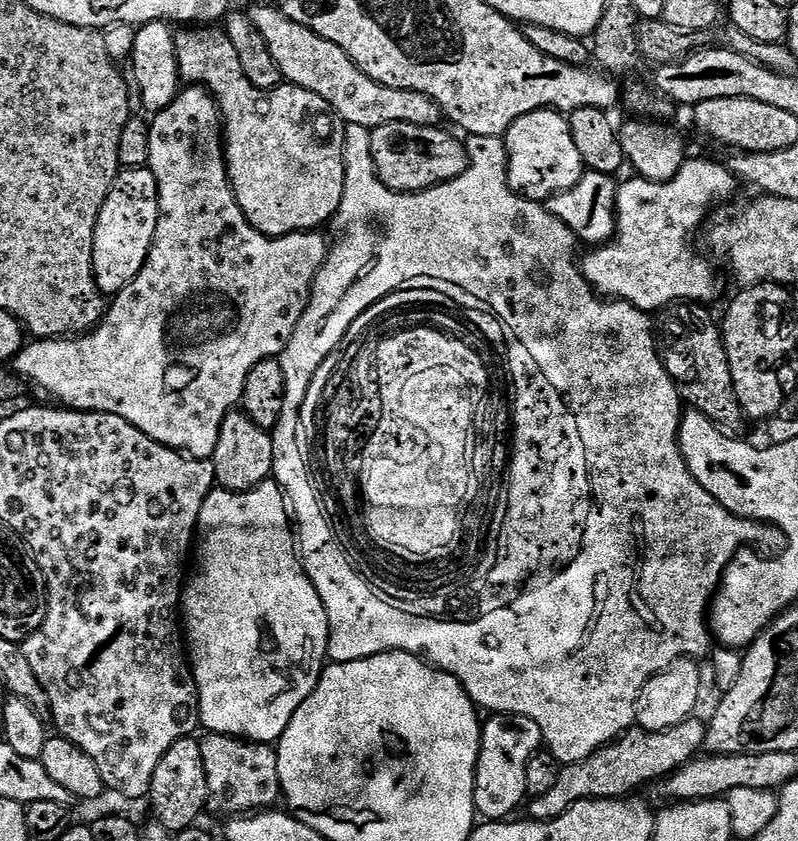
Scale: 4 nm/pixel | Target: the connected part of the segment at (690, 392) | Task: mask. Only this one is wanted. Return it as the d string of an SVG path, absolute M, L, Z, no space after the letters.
M677 302L669 304L658 316L658 328L664 331L658 340L658 351L664 361L664 369L672 376L672 381L680 389L680 399L689 409L706 414L716 423L718 428L736 430L746 424L746 417L742 406L738 402L738 394L734 394L734 382L730 374L730 362L724 349L724 337L719 323L716 324L708 317L709 309L703 304L691 302Z

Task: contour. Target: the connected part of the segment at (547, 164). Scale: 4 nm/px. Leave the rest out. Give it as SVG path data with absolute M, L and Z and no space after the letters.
M543 108L526 114L510 126L502 139L508 151L508 185L525 200L547 202L552 196L578 186L584 177L582 154L574 146L574 134L570 134L565 113Z

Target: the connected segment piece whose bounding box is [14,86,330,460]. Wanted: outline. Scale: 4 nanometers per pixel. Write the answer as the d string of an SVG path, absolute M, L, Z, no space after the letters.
M188 86L174 97L165 109L155 113L150 120L150 158L148 166L158 182L158 194L160 195L160 217L158 226L154 230L154 238L150 246L150 254L134 282L126 286L122 291L111 297L103 318L91 332L81 335L79 339L57 338L54 340L33 339L25 343L16 355L14 368L25 381L33 380L44 392L53 396L53 401L59 402L65 409L76 412L109 412L118 418L126 418L126 422L133 424L142 434L154 438L160 444L168 448L174 448L193 456L196 460L209 459L218 446L218 434L222 422L228 412L233 411L243 401L246 378L250 378L250 370L258 366L263 360L274 360L280 357L290 342L290 334L294 334L294 326L298 326L298 318L308 305L308 299L312 293L312 283L316 277L316 271L324 264L328 257L329 241L320 237L319 231L295 232L289 236L267 236L250 226L246 214L236 201L236 195L232 189L232 183L228 180L228 165L223 159L218 158L217 153L199 151L191 152L188 148L203 150L208 144L216 144L220 149L224 147L224 122L220 114L220 105L215 96L207 88Z

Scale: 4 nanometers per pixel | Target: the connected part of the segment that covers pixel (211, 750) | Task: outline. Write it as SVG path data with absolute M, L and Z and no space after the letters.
M208 734L205 737L200 740L200 749L202 762L206 766L209 813L217 812L223 818L235 818L241 814L271 809L275 805L272 803L281 799L278 758L273 745L253 744L251 740L241 740L235 736Z

